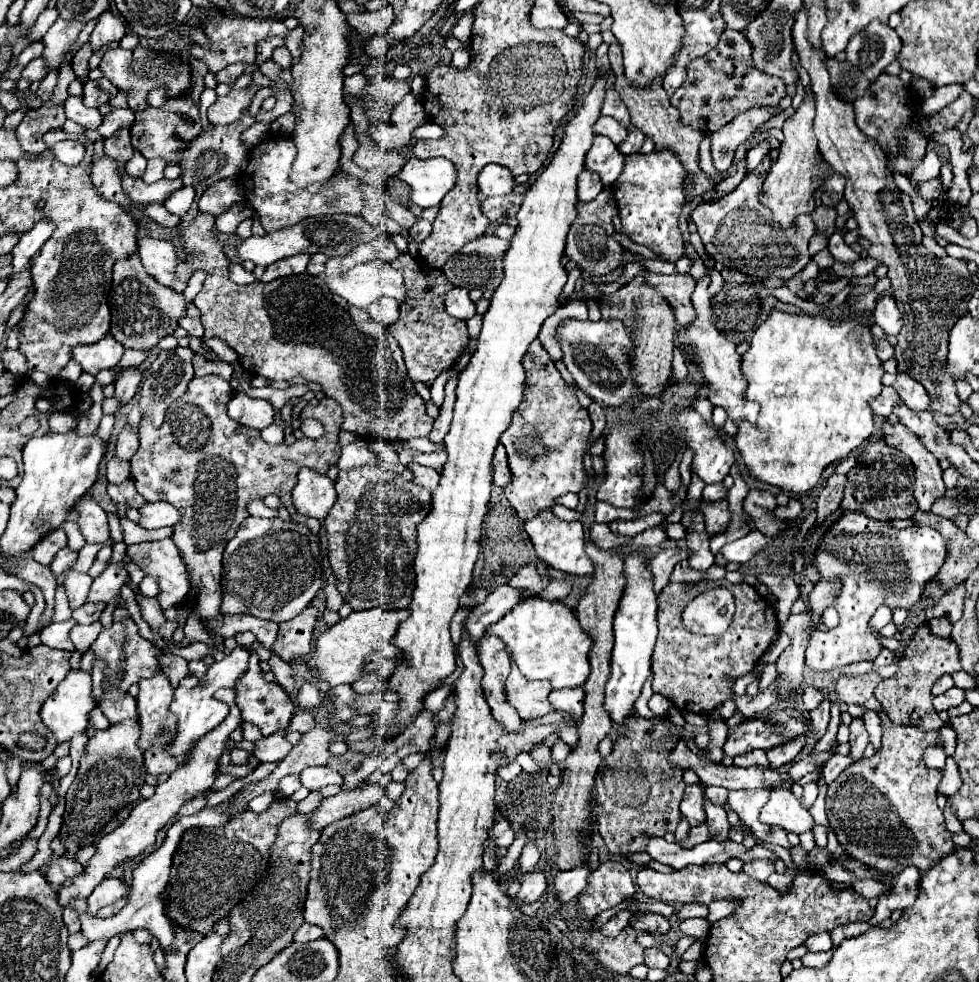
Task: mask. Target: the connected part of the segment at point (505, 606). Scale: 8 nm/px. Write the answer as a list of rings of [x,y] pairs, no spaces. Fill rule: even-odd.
[[[504,584],[504,586],[498,586],[494,592],[488,594],[486,602],[476,606],[470,614],[470,618],[464,622],[468,634],[472,636],[472,640],[480,640],[486,632],[486,628],[494,622],[498,622],[502,616],[506,616],[514,604],[526,600],[528,596],[524,592],[518,592],[516,588]]]

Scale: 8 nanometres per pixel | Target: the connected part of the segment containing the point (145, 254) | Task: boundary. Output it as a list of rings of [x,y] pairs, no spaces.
[[[142,238],[140,260],[144,264],[144,270],[150,276],[154,276],[160,284],[172,288],[176,280],[176,266],[178,266],[178,254],[172,242],[156,240],[156,238]]]

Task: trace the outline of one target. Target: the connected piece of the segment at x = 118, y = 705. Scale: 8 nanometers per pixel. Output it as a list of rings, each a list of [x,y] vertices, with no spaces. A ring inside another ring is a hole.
[[[118,690],[104,692],[100,702],[100,710],[110,720],[110,724],[120,724],[122,720],[134,720],[136,716],[136,700],[130,694],[122,694]]]

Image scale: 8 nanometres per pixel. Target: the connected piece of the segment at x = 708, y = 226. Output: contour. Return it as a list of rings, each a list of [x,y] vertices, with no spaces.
[[[766,156],[754,172],[746,174],[734,192],[722,196],[720,200],[696,206],[692,220],[708,254],[724,266],[738,268],[746,274],[756,274],[762,280],[788,280],[810,262],[808,242],[816,232],[816,224],[812,216],[798,216],[792,228],[780,228],[770,218],[770,210],[758,202],[762,180],[766,178],[768,170],[770,156]]]

